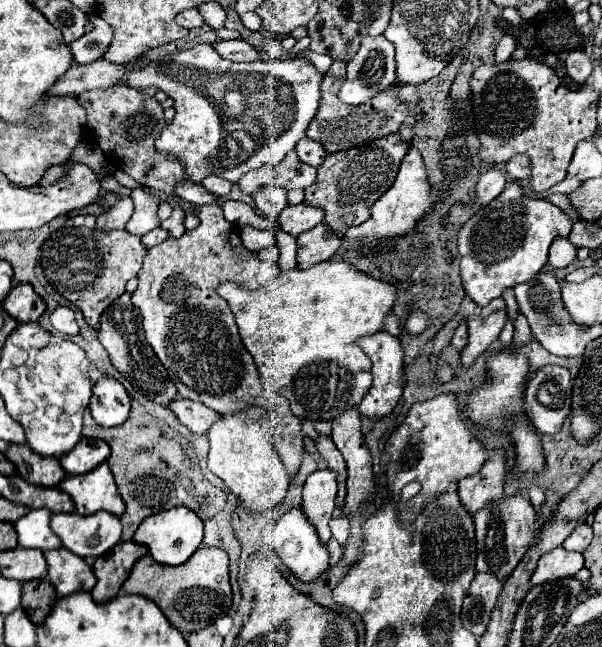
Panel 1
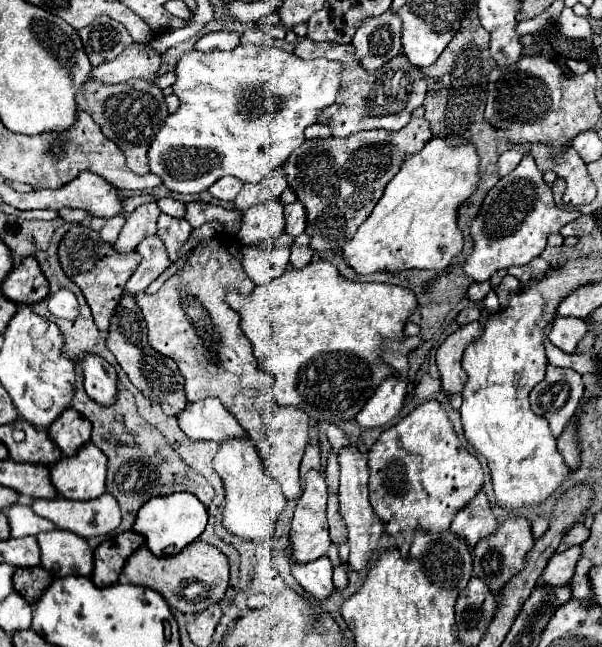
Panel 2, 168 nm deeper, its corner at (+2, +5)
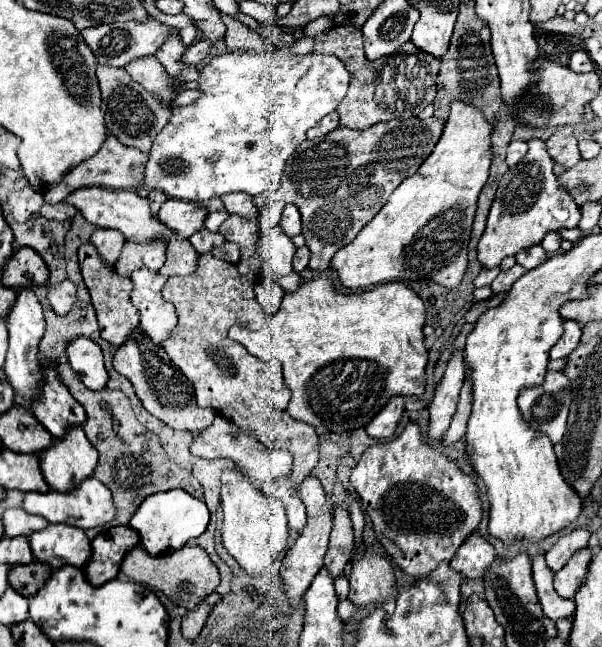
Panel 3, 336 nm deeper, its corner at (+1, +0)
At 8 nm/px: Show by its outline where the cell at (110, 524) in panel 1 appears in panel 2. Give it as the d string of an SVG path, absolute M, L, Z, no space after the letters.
M102 493L100 497L92 499L92 501L72 501L72 499L64 499L64 497L56 497L56 499L34 499L32 501L32 511L44 519L50 519L56 527L60 529L68 529L84 539L94 537L94 535L108 535L112 533L118 525L120 525L120 507L116 503L116 499L110 493Z

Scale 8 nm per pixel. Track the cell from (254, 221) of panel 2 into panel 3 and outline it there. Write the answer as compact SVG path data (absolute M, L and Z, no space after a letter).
M275 226L259 236L257 254L265 258L265 276L275 280L285 292L293 292L301 284L299 274L291 268L295 246L281 226Z

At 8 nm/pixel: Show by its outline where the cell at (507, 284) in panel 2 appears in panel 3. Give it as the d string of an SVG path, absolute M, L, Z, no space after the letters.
M515 264L511 270L507 270L507 272L499 272L499 276L493 280L493 284L491 284L491 290L493 290L493 294L503 294L503 292L507 292L509 288L511 288L511 284L521 276L521 274L525 274L525 268L523 266L519 266L519 264Z

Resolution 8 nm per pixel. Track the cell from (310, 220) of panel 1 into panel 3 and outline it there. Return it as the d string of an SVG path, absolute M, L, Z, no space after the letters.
M287 204L285 206L279 224L285 230L285 234L291 236L291 238L297 236L297 234L301 234L301 214L297 212L297 206L295 204Z

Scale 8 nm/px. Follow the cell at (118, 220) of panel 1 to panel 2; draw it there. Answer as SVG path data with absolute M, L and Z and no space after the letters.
M118 215L118 217L112 217L112 219L96 219L96 217L92 217L90 227L102 237L102 241L114 243L118 239L120 229L122 229L124 223L126 223L126 215Z

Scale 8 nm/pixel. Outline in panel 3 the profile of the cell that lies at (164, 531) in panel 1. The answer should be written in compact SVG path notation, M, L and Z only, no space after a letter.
M169 490L147 496L133 514L133 520L129 522L129 526L139 534L145 550L151 556L169 554L183 548L189 540L199 538L207 530L207 524L209 508L205 506L205 502L193 498L191 494L185 494L183 490Z

